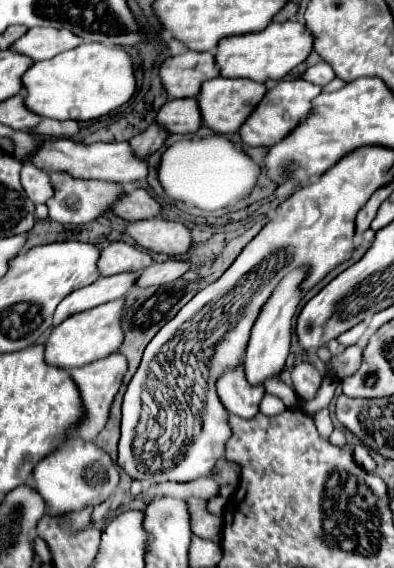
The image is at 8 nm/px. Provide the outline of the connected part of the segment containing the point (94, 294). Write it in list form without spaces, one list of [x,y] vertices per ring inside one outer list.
[[[119,273],[119,275],[111,275],[111,277],[101,277],[93,285],[73,291],[59,303],[53,325],[63,323],[67,317],[71,317],[75,313],[81,313],[81,311],[87,311],[101,303],[123,297],[127,293],[127,289],[133,287],[135,279],[137,279],[137,273]]]

